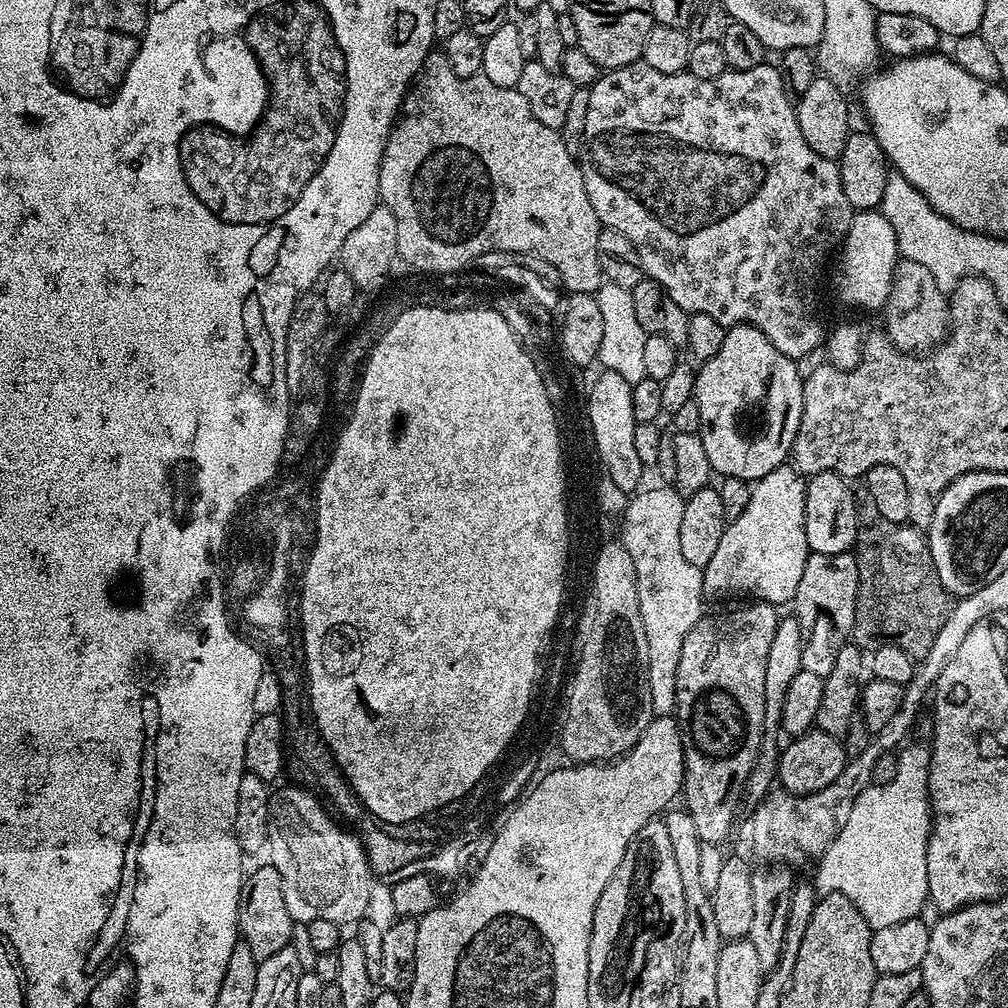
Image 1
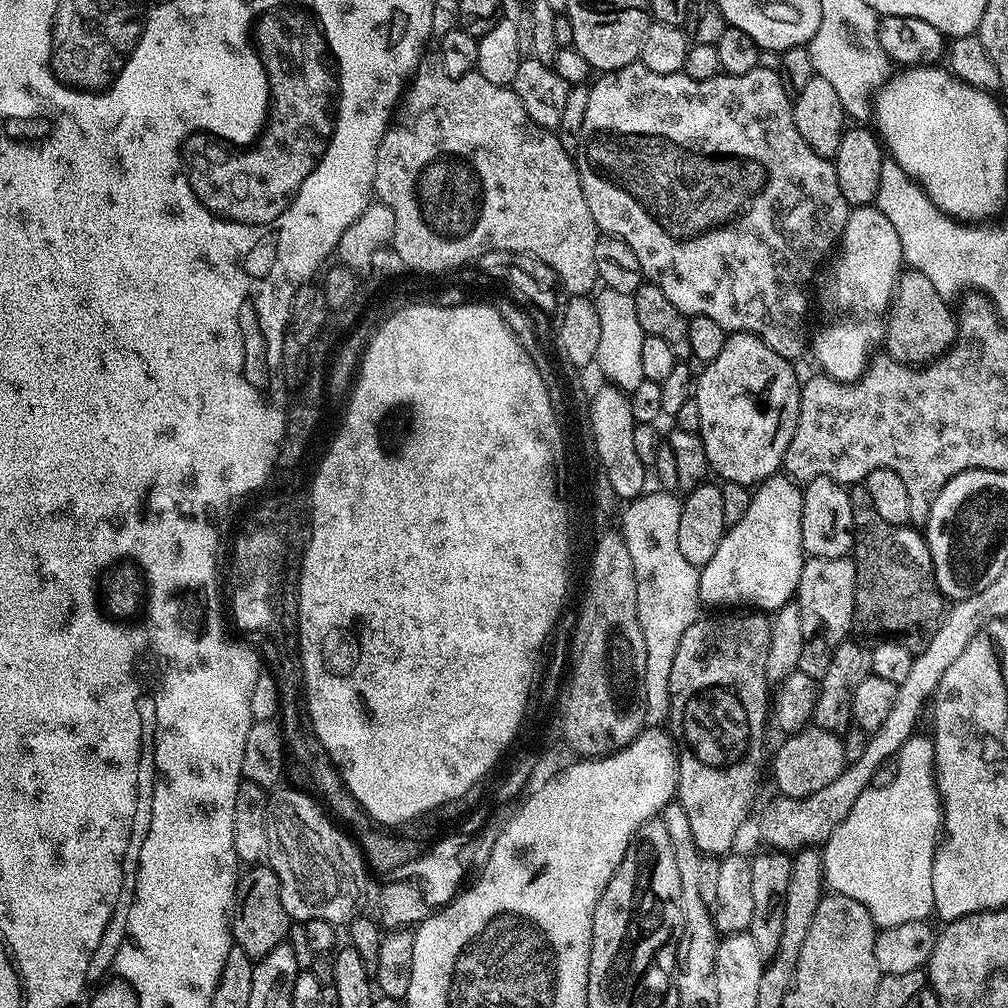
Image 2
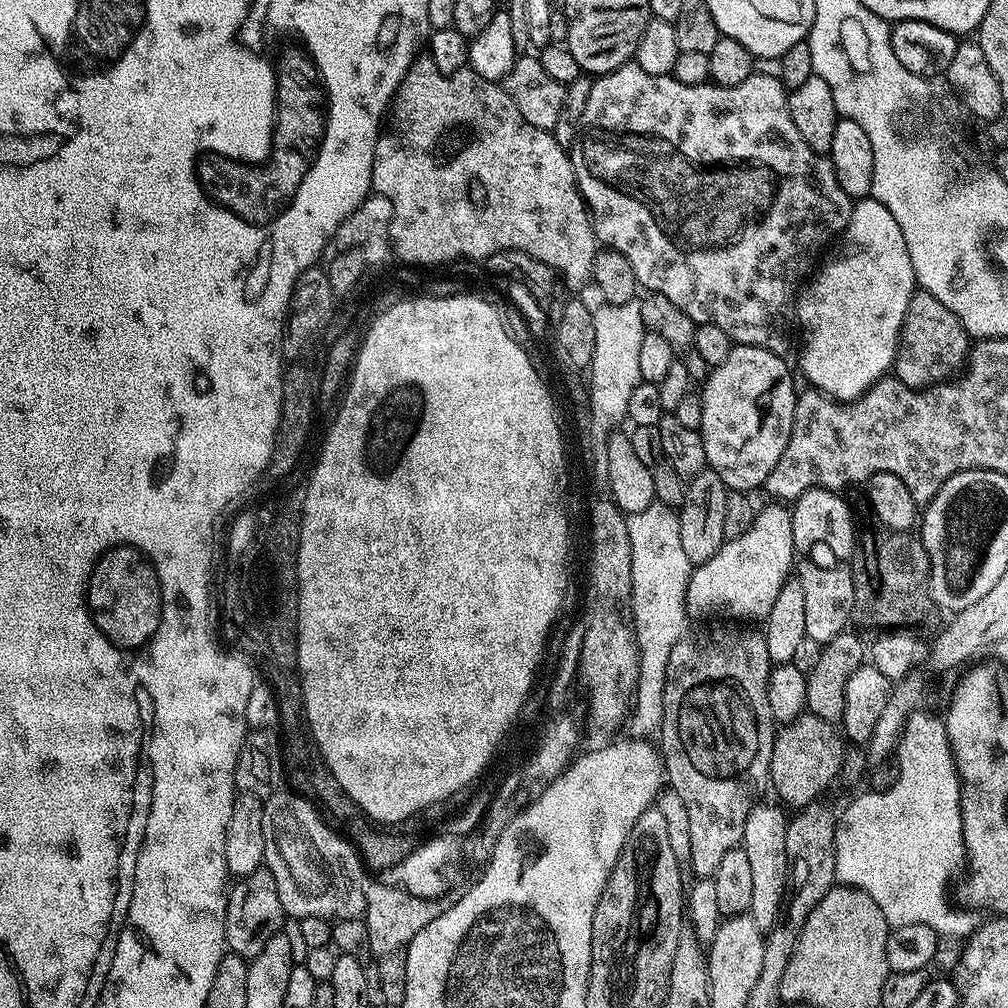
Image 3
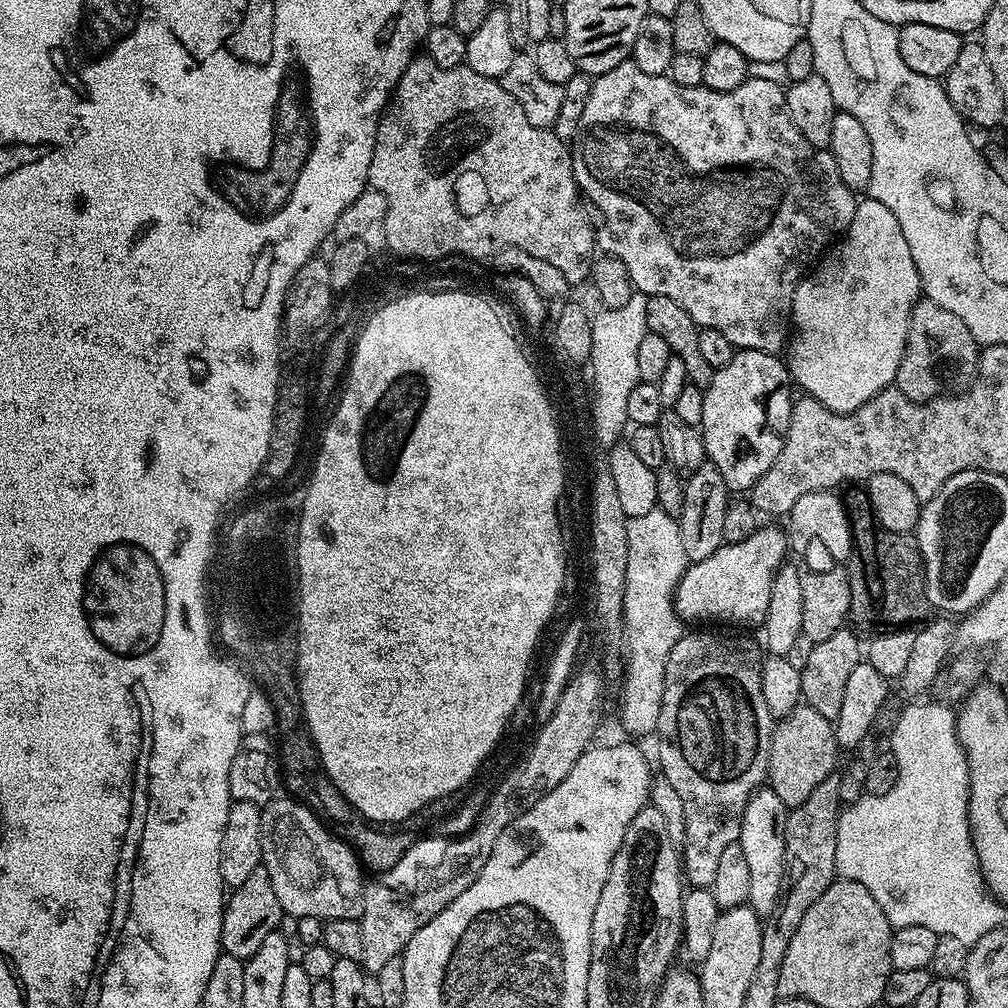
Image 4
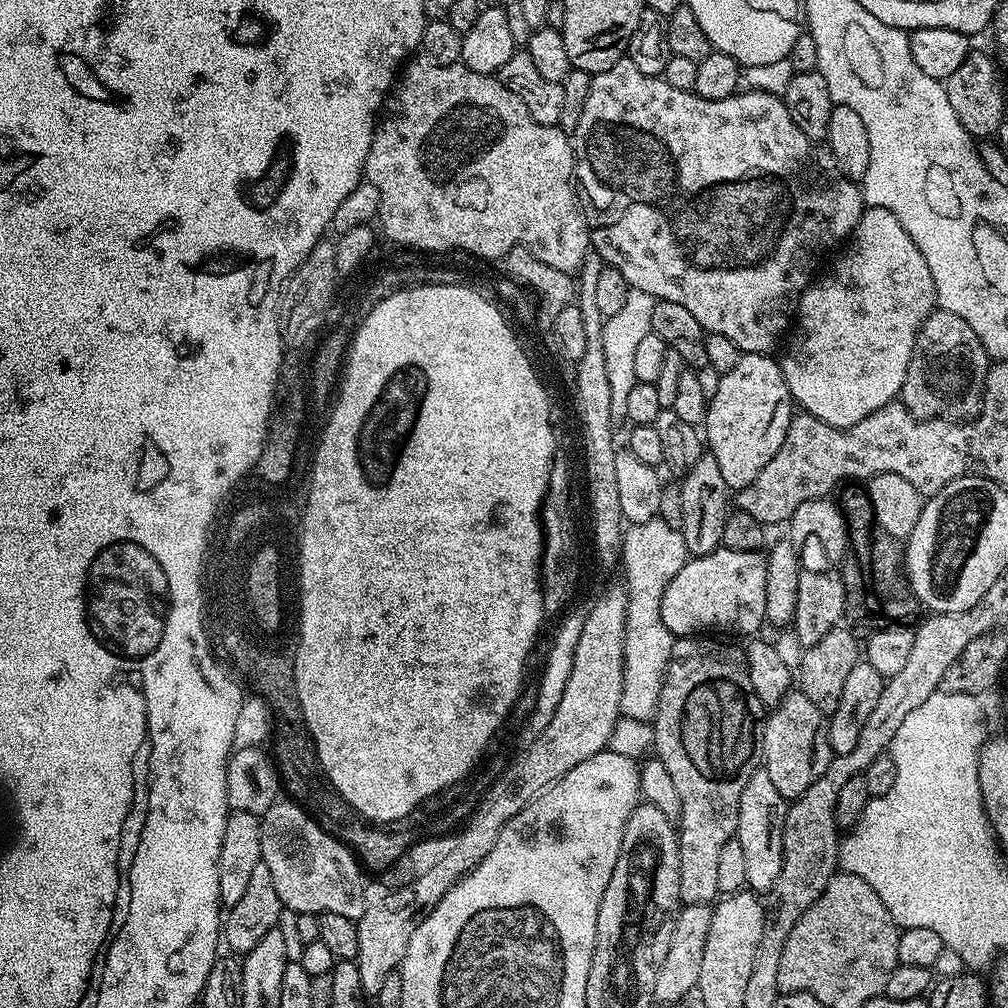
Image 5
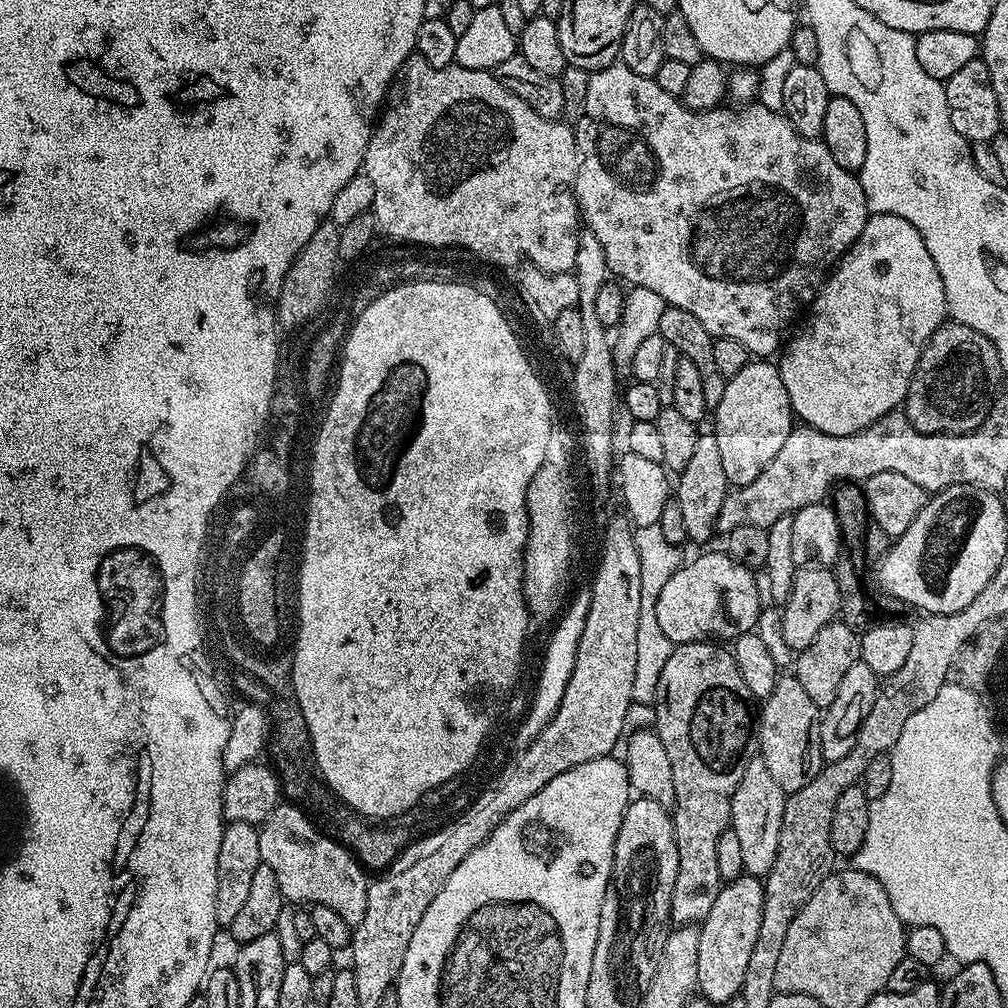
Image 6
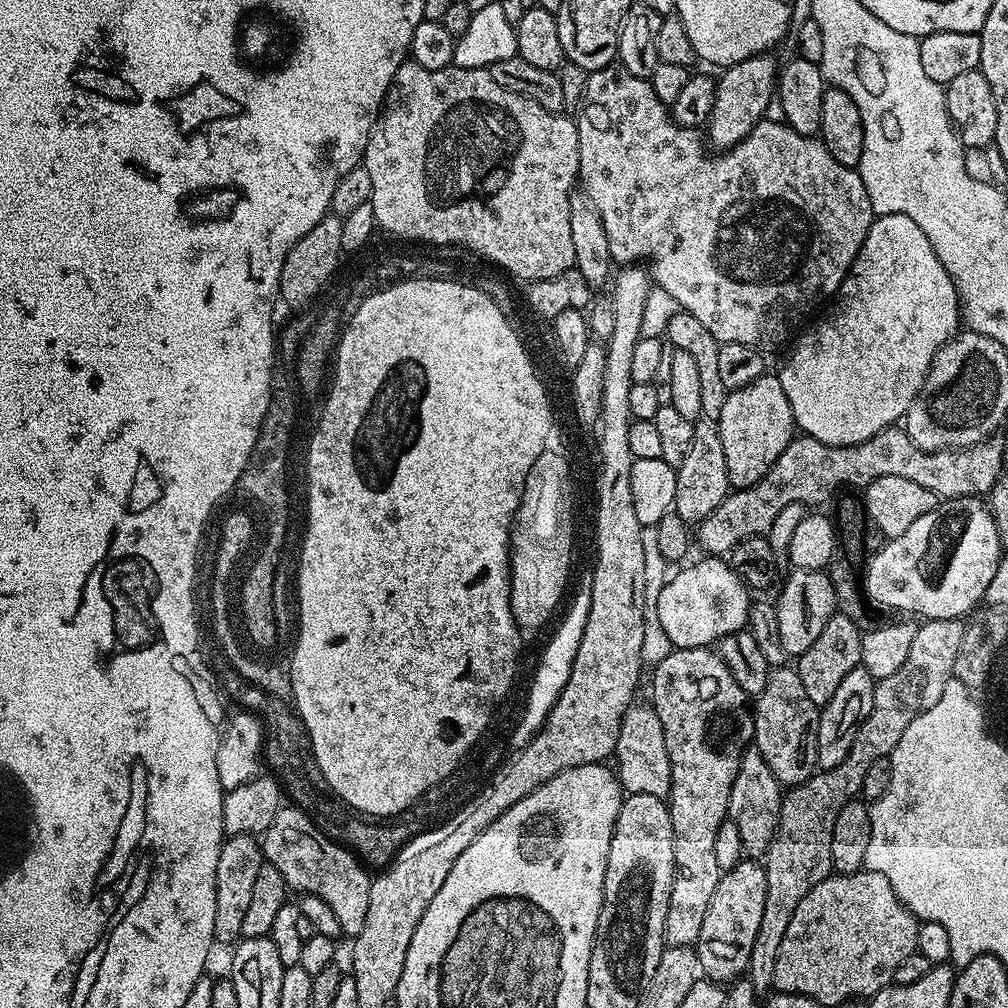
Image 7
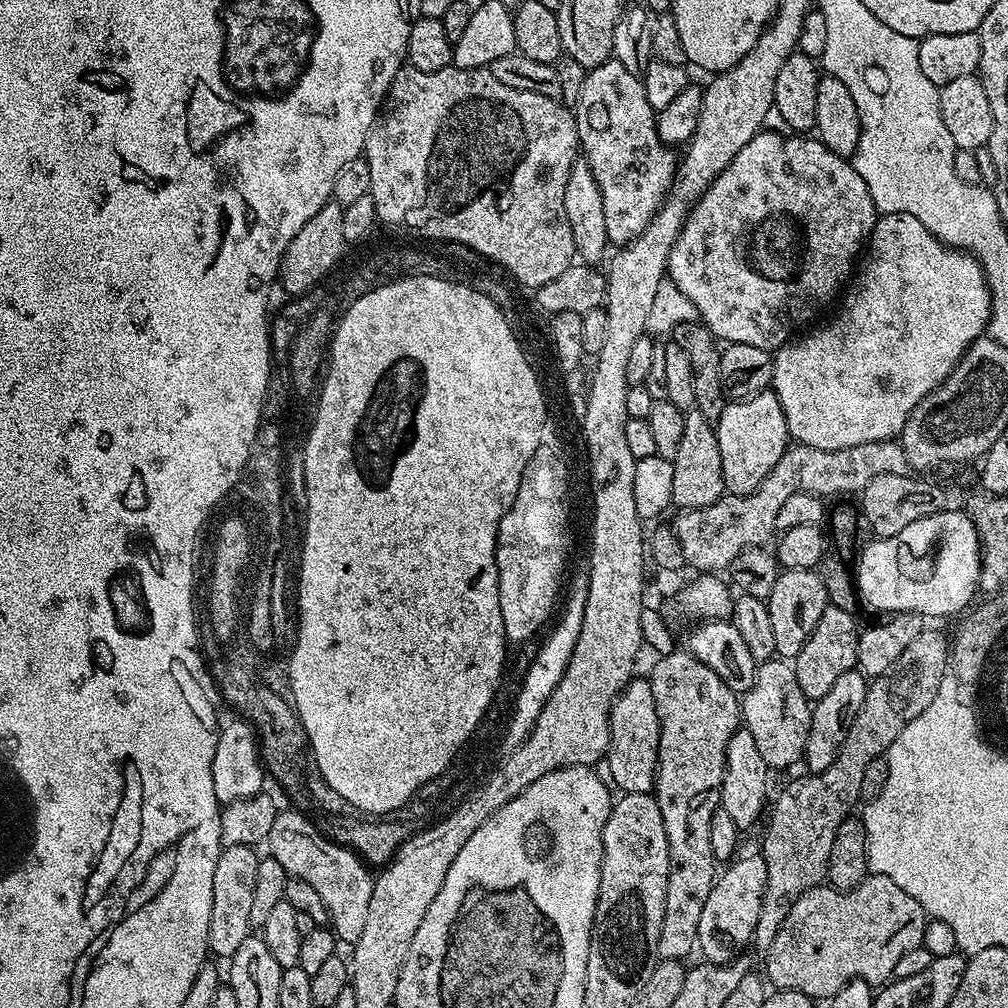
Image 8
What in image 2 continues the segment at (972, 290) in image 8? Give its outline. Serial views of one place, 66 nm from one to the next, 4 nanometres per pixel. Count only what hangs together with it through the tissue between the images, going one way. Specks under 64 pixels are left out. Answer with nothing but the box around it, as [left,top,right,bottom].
[810,207,905,382]

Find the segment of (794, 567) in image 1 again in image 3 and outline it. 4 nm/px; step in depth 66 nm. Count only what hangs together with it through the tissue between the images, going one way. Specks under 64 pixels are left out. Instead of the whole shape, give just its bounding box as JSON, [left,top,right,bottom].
[686,502,796,622]

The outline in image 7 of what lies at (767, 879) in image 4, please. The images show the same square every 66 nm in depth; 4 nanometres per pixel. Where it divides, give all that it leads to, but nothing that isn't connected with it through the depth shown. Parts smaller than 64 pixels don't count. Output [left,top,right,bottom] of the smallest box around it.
[728,746,782,858]

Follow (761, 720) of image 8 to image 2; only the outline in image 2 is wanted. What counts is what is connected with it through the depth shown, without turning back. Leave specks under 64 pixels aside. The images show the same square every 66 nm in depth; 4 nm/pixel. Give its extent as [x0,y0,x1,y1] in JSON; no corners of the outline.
[770,726,845,800]

